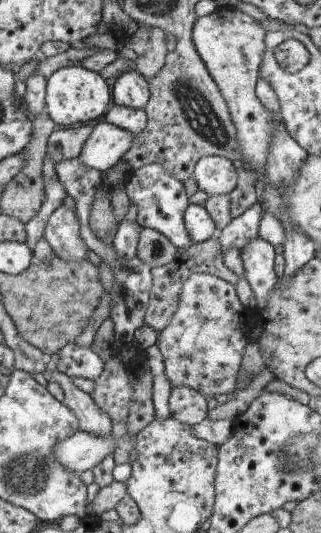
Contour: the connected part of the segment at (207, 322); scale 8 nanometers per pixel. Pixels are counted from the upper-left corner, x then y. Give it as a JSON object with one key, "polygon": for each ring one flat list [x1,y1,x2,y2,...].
{"polygon":[[207,273,191,274,183,284,175,314,158,334,157,345,171,386,194,389,203,397,231,396,250,341,251,314,239,300,235,285]]}

